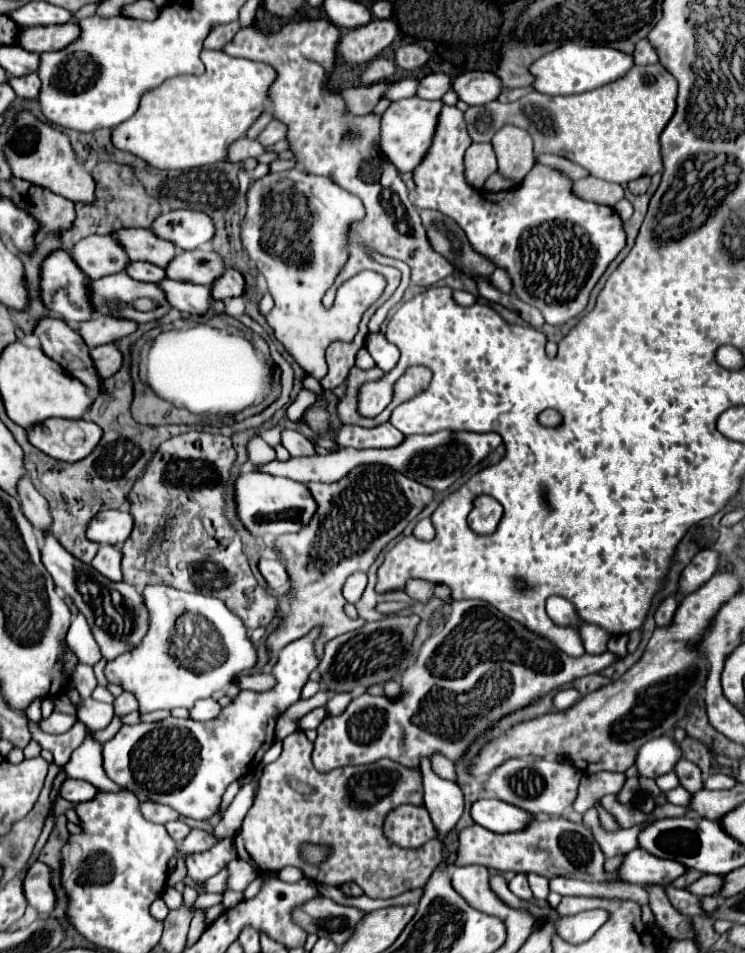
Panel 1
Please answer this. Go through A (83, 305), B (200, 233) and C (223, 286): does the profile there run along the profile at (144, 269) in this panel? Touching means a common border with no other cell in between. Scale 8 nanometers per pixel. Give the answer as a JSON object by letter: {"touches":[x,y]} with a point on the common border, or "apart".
{"A":"apart","B":"apart","C":"apart"}

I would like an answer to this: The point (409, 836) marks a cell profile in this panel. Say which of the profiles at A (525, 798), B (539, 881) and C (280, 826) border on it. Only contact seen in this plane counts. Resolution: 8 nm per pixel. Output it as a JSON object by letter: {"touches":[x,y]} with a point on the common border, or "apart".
{"A":"apart","B":"apart","C":{"touches":[394,843]}}

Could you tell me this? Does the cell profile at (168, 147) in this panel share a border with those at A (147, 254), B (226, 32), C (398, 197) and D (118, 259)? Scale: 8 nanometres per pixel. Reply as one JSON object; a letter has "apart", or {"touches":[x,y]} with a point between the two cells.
{"A":"apart","B":{"touches":[212,49]},"C":{"touches":[260,62]},"D":"apart"}

